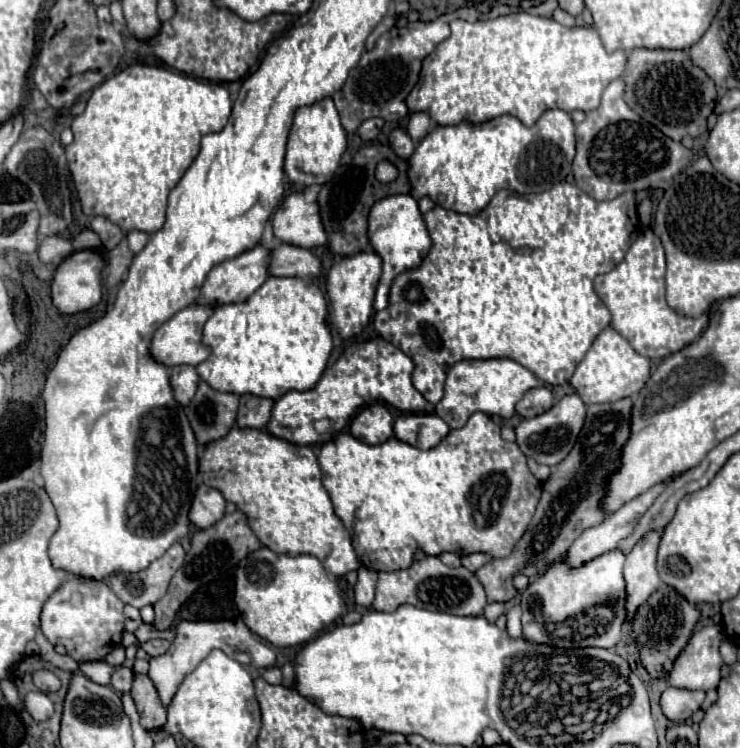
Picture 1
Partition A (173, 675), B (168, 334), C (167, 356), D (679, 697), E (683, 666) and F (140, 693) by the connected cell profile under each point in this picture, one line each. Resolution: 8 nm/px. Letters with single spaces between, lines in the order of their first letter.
A
B C
D
E
F

